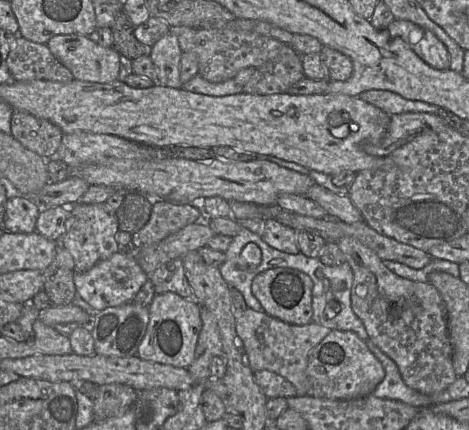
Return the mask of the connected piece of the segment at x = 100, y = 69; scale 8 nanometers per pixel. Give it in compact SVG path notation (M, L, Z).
M80 34L55 35L47 46L76 80L93 83L118 80L120 54L113 47L103 47Z

